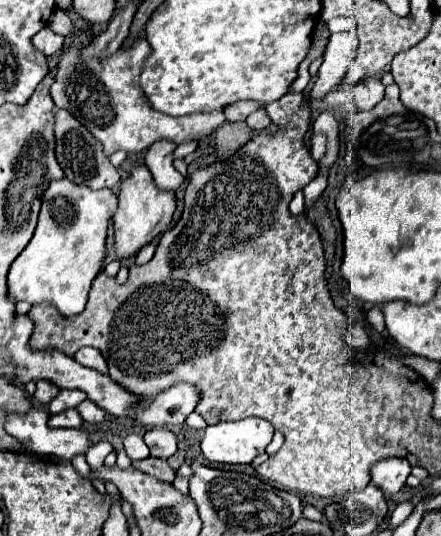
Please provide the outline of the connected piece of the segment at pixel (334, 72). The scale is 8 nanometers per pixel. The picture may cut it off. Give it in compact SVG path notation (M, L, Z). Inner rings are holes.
M354 32L330 34L326 44L324 62L318 70L318 80L310 90L310 100L322 100L330 90L340 86L350 62L354 62L354 54L358 50L358 38Z

